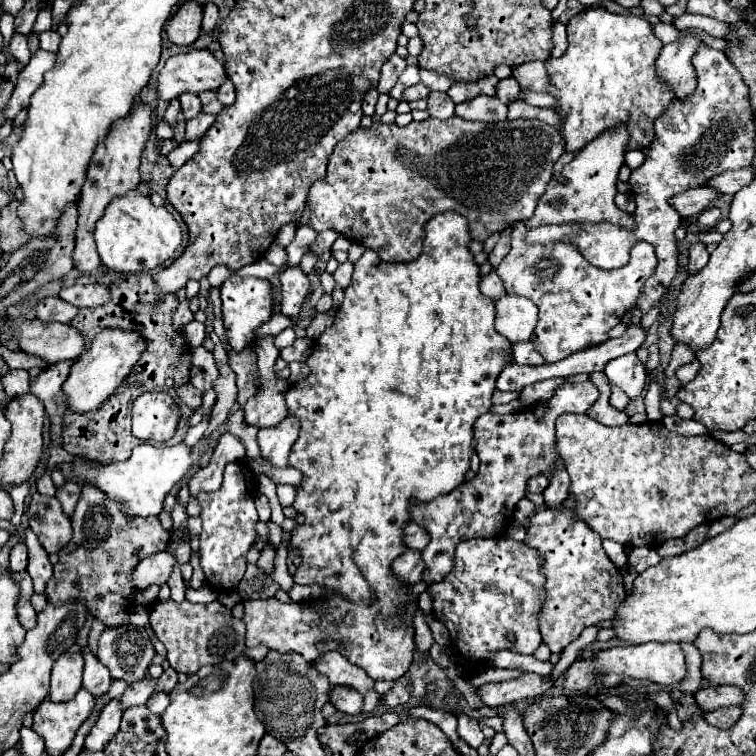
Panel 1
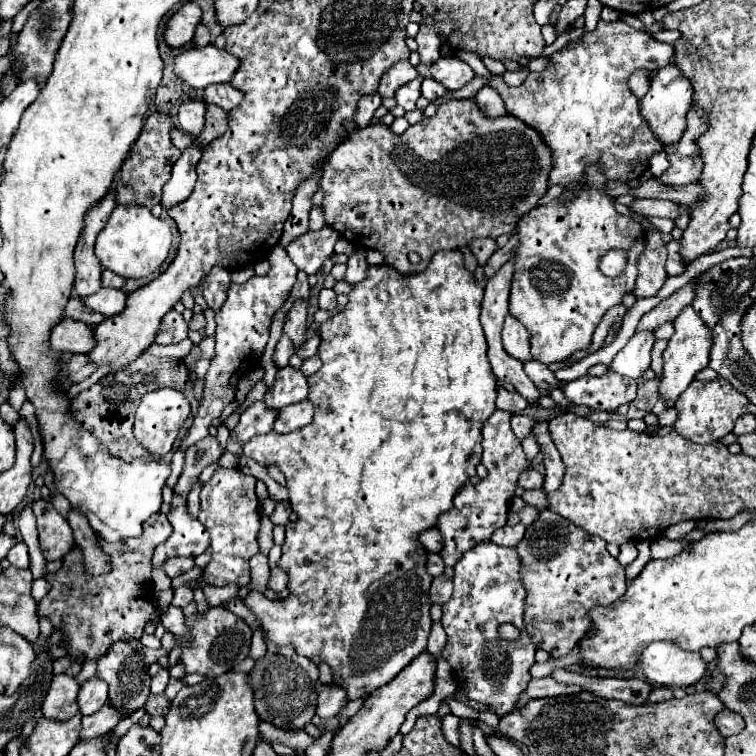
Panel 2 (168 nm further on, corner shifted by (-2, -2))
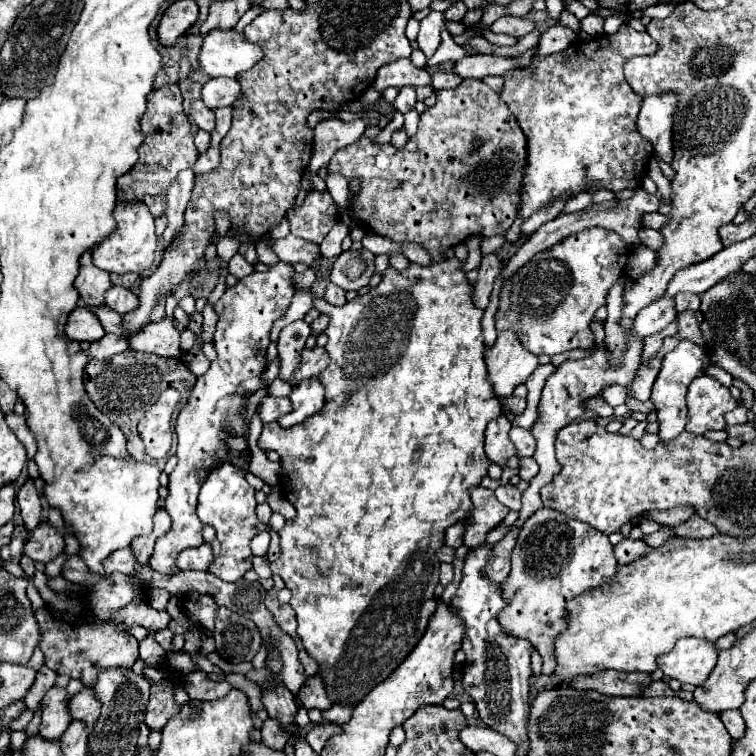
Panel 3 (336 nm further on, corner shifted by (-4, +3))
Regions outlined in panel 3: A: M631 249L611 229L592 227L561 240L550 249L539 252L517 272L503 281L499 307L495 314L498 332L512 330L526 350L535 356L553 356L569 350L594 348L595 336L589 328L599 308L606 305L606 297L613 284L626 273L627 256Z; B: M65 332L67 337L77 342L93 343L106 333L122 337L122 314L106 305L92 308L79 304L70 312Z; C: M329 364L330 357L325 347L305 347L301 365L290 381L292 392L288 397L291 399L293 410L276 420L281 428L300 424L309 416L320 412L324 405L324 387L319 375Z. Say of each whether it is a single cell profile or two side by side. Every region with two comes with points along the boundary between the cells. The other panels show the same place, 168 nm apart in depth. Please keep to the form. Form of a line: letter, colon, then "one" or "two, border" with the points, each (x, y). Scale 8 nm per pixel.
A: one
B: two, border (92, 308), (91, 311), (100, 322), (105, 333)
C: two, border (318, 377), (315, 375), (302, 379), (292, 387)

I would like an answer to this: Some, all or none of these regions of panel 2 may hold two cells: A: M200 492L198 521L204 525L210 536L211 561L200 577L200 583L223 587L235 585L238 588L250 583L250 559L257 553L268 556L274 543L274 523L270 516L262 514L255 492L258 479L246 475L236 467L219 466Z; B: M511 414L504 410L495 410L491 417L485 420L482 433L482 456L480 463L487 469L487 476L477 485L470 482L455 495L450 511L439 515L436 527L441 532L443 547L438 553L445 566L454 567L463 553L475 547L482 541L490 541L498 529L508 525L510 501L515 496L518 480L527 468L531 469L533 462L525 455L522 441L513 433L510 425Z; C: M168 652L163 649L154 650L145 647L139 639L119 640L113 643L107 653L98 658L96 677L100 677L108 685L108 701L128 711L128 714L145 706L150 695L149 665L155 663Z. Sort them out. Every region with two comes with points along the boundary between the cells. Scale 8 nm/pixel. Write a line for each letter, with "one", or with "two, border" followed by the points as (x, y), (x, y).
A: two, border (262, 514), (256, 537), (260, 551)
B: one
C: one

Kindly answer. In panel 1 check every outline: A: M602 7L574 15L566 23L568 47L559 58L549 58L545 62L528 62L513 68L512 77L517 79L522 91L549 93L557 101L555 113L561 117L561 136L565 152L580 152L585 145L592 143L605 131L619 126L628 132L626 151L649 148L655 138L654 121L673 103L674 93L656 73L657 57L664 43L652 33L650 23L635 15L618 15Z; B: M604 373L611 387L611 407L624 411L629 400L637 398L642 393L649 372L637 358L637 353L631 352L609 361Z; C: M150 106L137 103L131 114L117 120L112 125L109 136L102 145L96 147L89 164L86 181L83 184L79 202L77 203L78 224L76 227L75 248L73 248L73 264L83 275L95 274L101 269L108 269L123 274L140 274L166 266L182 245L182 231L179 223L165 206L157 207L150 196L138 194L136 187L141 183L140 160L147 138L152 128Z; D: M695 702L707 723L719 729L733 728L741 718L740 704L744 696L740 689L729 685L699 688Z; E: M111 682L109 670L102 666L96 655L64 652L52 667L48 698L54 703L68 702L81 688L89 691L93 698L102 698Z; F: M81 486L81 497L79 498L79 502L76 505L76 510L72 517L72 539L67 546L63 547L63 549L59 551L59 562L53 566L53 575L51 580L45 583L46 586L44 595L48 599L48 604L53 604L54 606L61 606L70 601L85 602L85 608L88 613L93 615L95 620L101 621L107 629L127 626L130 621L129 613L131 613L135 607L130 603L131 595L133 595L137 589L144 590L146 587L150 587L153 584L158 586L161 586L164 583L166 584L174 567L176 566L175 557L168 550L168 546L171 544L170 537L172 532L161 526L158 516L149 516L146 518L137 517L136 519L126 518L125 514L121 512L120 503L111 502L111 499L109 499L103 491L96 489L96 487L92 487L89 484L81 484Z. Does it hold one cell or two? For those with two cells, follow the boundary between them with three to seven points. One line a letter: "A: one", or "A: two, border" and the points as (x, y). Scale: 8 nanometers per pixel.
A: two, border (544, 62), (543, 64), (550, 81), (548, 92)
B: two, border (608, 380), (610, 379), (616, 384), (629, 399)
C: two, border (135, 190), (131, 189), (116, 197), (104, 209), (94, 225), (93, 239), (102, 266)
D: two, border (739, 706), (724, 706), (703, 713)
E: two, border (82, 655), (82, 671), (82, 687)
F: two, border (167, 550), (148, 554), (136, 565), (130, 574), (130, 579), (137, 588)

